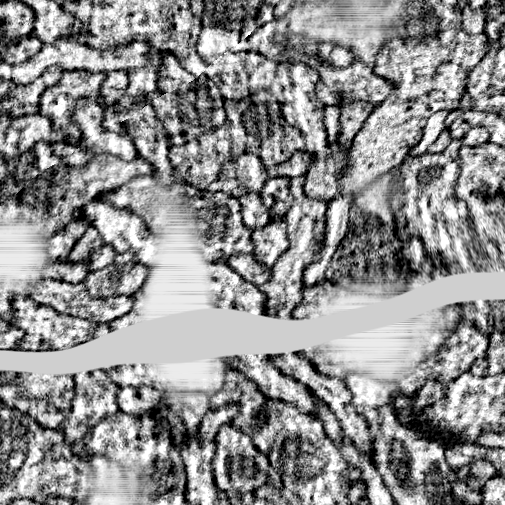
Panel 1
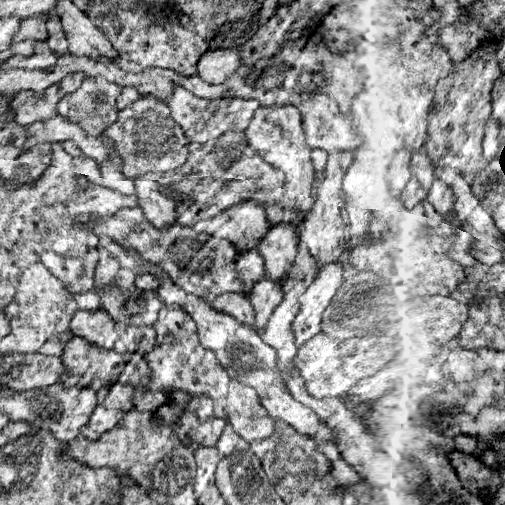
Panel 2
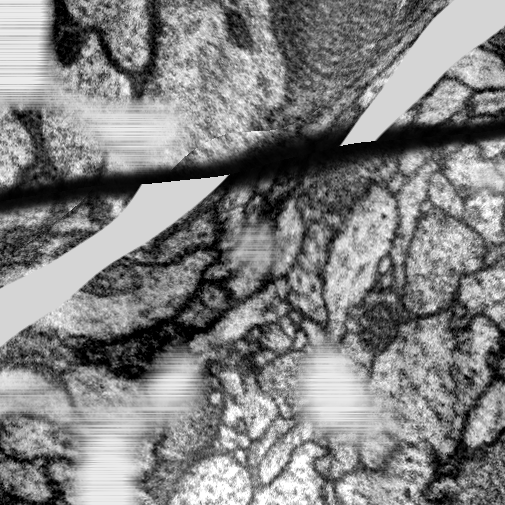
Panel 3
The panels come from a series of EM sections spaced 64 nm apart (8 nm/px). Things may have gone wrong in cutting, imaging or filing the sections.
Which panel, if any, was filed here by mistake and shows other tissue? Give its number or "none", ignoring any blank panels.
3

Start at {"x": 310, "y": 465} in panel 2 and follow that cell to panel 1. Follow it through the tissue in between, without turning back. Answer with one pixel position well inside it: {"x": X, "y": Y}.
{"x": 316, "y": 473}

